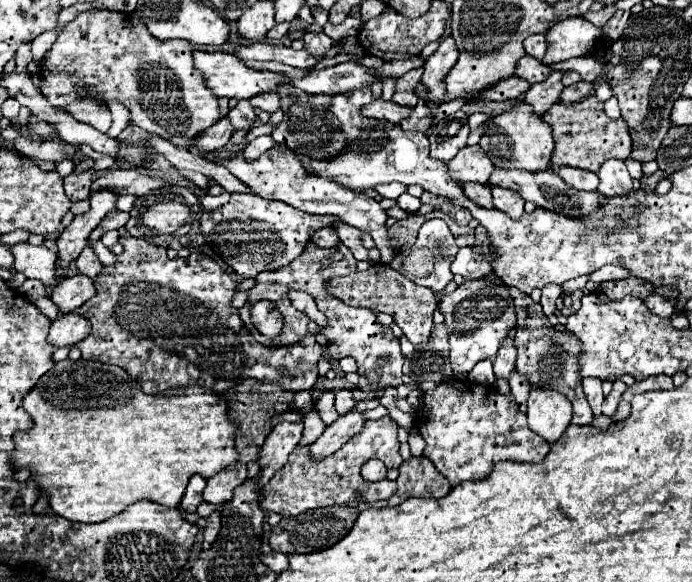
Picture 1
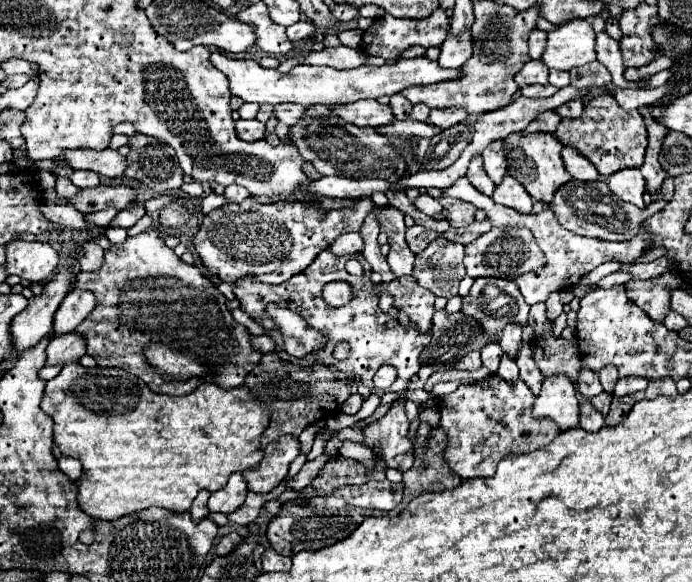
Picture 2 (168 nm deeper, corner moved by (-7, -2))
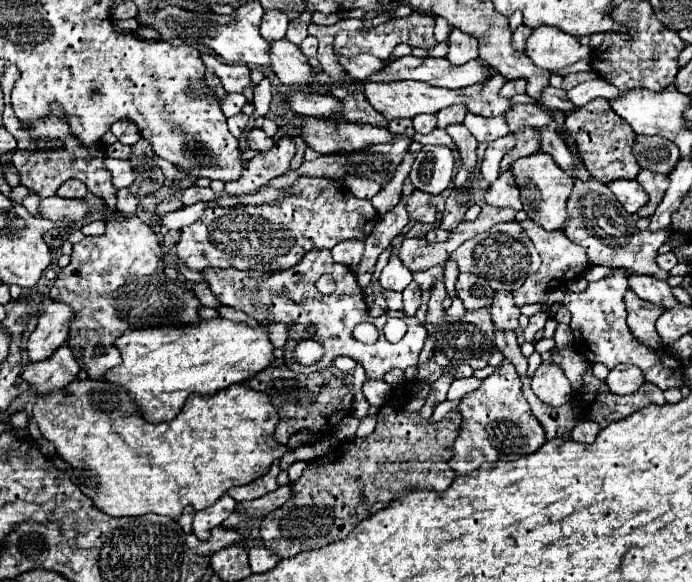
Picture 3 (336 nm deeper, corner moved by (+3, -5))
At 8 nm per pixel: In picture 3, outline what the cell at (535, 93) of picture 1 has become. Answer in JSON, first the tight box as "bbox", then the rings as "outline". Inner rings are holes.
{"bbox":[500,128,540,170],"outline":[[[524,128],[524,130],[516,130],[516,148],[510,150],[502,162],[500,162],[500,170],[508,170],[512,166],[512,162],[516,162],[518,158],[524,156],[532,156],[536,152],[540,152],[540,144],[538,144],[538,130],[532,128]]]}

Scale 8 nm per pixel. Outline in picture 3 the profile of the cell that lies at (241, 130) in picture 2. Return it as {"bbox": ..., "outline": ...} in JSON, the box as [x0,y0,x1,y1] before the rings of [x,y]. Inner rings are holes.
{"bbox":[250,128,274,152],"outline":[[[254,128],[254,130],[250,132],[250,150],[264,152],[264,150],[270,150],[272,146],[274,146],[274,138],[272,138],[272,136],[266,136],[264,130]]]}

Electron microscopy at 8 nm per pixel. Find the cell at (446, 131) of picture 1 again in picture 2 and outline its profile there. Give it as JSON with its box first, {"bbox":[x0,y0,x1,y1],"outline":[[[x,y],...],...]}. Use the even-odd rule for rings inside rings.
{"bbox":[422,123,472,169],"outline":[[[466,123],[452,125],[442,133],[434,135],[422,159],[422,169],[446,169],[448,165],[452,165],[470,143],[470,135],[472,129]]]}

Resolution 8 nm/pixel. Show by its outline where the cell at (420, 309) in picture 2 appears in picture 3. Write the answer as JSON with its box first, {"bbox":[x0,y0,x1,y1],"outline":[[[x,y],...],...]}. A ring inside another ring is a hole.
{"bbox":[402,282,422,316],"outline":[[[410,282],[402,294],[404,294],[404,312],[406,312],[408,316],[414,316],[416,310],[420,308],[420,304],[422,304],[420,286],[418,286],[416,282]]]}

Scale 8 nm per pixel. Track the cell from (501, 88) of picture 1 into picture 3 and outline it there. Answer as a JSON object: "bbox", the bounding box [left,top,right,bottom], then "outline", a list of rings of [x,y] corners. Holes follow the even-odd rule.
{"bbox":[542,86,574,112],"outline":[[[548,86],[542,94],[542,102],[544,102],[544,106],[556,108],[556,110],[562,110],[562,112],[572,112],[574,110],[574,104],[568,100],[568,96],[562,88]]]}

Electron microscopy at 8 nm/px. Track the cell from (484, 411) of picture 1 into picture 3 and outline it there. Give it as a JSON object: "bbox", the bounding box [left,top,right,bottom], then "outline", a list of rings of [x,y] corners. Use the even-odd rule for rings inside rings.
{"bbox":[448,360,544,474],"outline":[[[510,360],[502,364],[482,380],[482,386],[466,394],[458,406],[462,414],[462,430],[454,442],[454,458],[448,462],[456,474],[468,474],[478,470],[484,462],[518,460],[536,452],[544,442],[544,428],[532,416],[532,410],[522,394],[522,380]]]}

